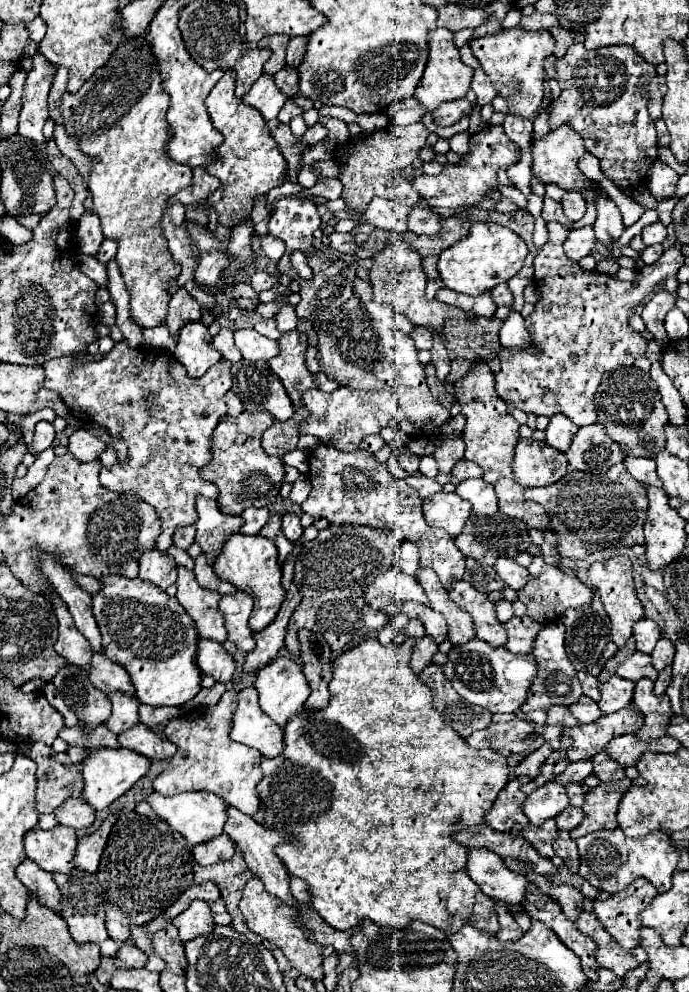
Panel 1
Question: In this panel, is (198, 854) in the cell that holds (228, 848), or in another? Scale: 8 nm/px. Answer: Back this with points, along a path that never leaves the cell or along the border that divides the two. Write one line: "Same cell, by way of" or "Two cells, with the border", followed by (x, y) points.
Same cell, by way of (213, 850), (204, 855)

